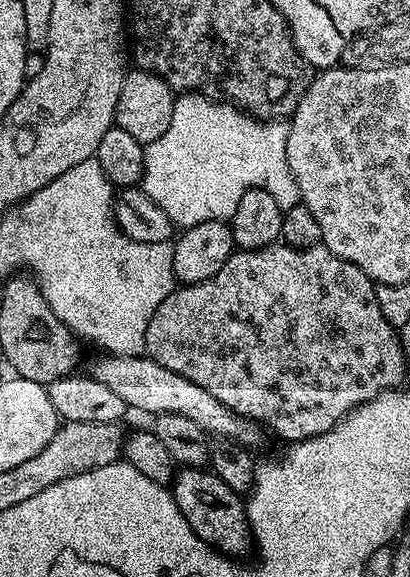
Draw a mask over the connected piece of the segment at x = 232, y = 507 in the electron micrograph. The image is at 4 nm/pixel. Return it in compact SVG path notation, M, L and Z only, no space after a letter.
M182 468L174 475L172 493L176 508L188 520L188 528L200 536L213 550L227 556L246 556L251 553L252 535L246 518L246 504L239 494L209 468Z

